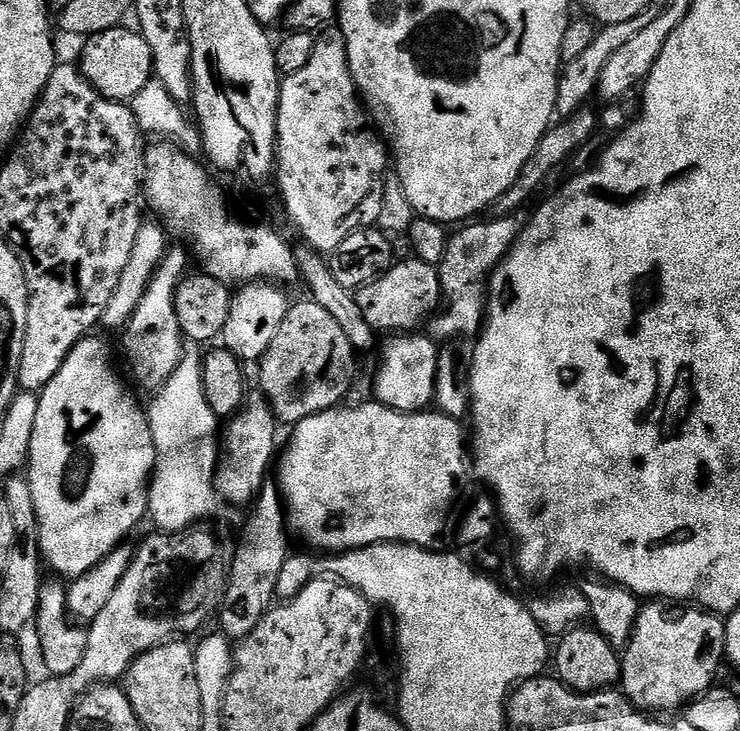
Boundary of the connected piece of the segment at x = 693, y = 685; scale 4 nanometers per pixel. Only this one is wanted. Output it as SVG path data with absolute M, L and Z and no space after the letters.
M648 602L643 605L632 631L632 640L623 649L620 662L619 687L637 708L648 714L676 712L704 695L713 687L716 671L724 655L724 620L700 606L673 606L668 602Z

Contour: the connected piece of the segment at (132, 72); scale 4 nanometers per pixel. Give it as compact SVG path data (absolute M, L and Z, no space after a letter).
M117 26L105 32L99 32L98 34L87 37L83 41L85 43L84 53L81 54L80 60L78 59L80 73L104 95L105 100L130 102L154 79L154 73L152 71L152 51L146 38L141 36L139 31L132 29L131 32L130 29L124 27Z

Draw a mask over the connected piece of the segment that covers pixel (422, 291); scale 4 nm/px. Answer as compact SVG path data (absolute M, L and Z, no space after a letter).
M415 258L396 260L377 280L355 289L354 295L358 310L362 312L362 318L370 322L373 332L412 334L419 329L416 327L420 323L421 327L439 309L442 303L440 273L437 265L428 264L425 260Z

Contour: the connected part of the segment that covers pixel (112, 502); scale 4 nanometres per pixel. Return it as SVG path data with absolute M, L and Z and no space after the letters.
M89 334L77 342L74 350L70 350L66 362L62 362L62 370L58 370L58 374L54 374L52 381L43 392L39 393L39 399L37 424L34 426L33 437L30 439L26 479L30 486L30 494L34 494L34 510L40 527L40 555L43 563L47 567L49 564L57 572L55 574L57 577L75 578L86 574L94 566L98 566L98 562L102 562L102 558L106 558L106 554L121 547L127 541L124 539L135 530L136 523L142 518L145 519L148 512L149 484L156 469L156 447L145 409L143 407L140 409L139 402L134 397L128 396L119 374L116 373L115 366L112 365L112 352L108 349L107 342L99 340L96 334Z

